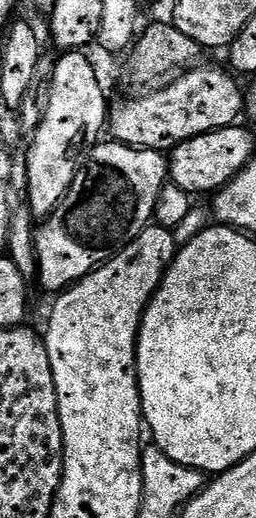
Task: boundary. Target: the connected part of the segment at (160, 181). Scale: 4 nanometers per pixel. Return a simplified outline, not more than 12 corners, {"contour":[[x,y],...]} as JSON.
{"contour":[[102,140],[34,232],[61,292],[151,225],[161,150]]}

